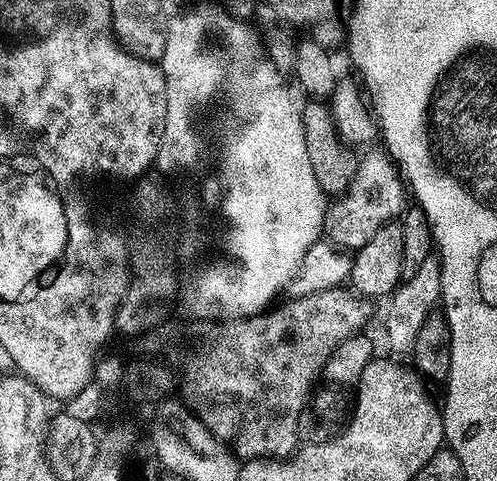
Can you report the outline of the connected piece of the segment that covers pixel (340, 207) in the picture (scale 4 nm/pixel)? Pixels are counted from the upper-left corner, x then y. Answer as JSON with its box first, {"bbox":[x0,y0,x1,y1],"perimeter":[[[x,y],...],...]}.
{"bbox":[323,153,407,252],"perimeter":[[[380,153],[362,157],[347,193],[325,207],[323,234],[338,251],[355,252],[363,248],[363,244],[367,244],[367,240],[379,232],[381,225],[394,221],[406,209],[407,187],[393,160],[386,153]]]}

